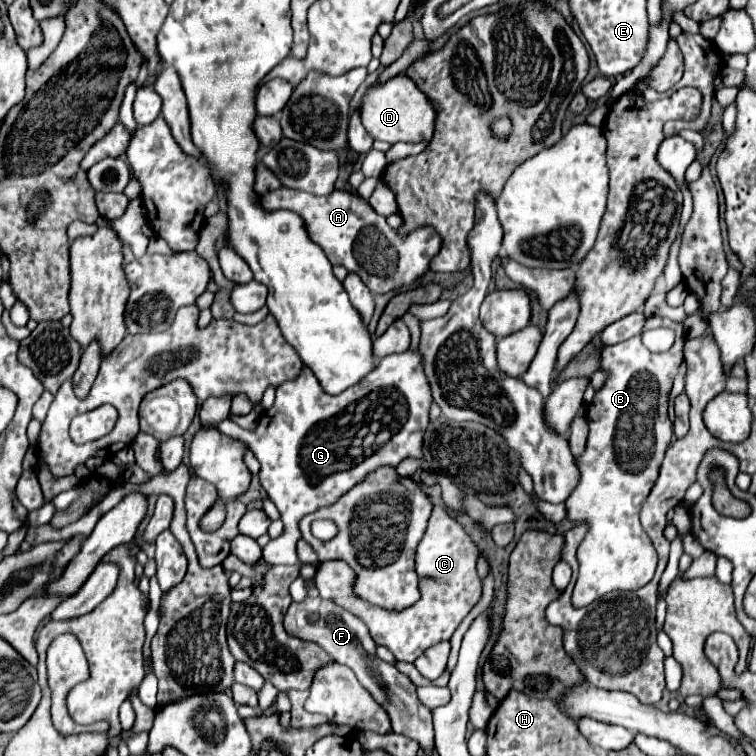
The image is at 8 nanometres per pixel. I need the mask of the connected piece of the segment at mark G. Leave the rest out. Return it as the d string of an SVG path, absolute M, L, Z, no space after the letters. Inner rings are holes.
M398 353L378 359L376 367L362 379L358 385L352 385L340 395L328 395L322 385L318 385L318 379L310 371L310 367L302 367L302 373L294 381L284 381L276 389L276 401L274 405L260 415L258 427L254 431L242 431L232 421L222 421L216 425L216 431L226 433L230 437L242 439L248 443L248 447L254 451L256 459L260 461L260 485L268 493L268 499L278 507L284 533L282 537L270 541L262 557L270 565L298 565L298 553L296 553L297 541L301 538L298 521L324 505L332 505L342 493L352 489L356 483L360 483L370 471L382 465L398 465L404 457L416 457L422 459L422 433L428 425L428 409L432 403L430 385L426 381L426 375L422 371L420 353ZM378 435L388 435L390 441L376 441ZM370 437L374 437L374 447L370 445Z

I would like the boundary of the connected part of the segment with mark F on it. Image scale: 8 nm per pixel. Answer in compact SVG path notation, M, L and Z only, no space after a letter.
M308 597L302 603L290 605L290 609L284 617L284 627L290 635L294 635L298 639L318 643L334 661L350 667L356 673L358 681L386 709L386 713L390 715L394 733L402 733L410 739L414 739L426 755L432 755L432 751L434 751L434 729L432 729L430 709L426 709L426 705L422 705L418 701L416 687L410 681L410 677L406 677L394 665L382 661L376 655L376 643L370 637L368 627L358 617L354 617L352 613L344 611L342 607L334 605L328 599Z

